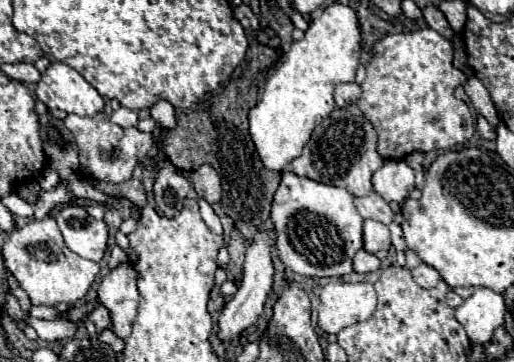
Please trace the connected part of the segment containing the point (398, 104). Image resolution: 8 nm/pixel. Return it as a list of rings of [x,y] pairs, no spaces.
[[[425,27],[417,31],[385,35],[375,43],[373,57],[365,69],[367,79],[361,85],[363,95],[355,105],[363,111],[363,115],[373,123],[377,131],[377,153],[381,153],[381,157],[389,161],[401,161],[413,151],[427,153],[433,149],[451,149],[455,145],[467,143],[473,137],[473,115],[467,103],[455,99],[453,95],[459,85],[465,85],[467,77],[453,67],[453,47],[437,31]]]

